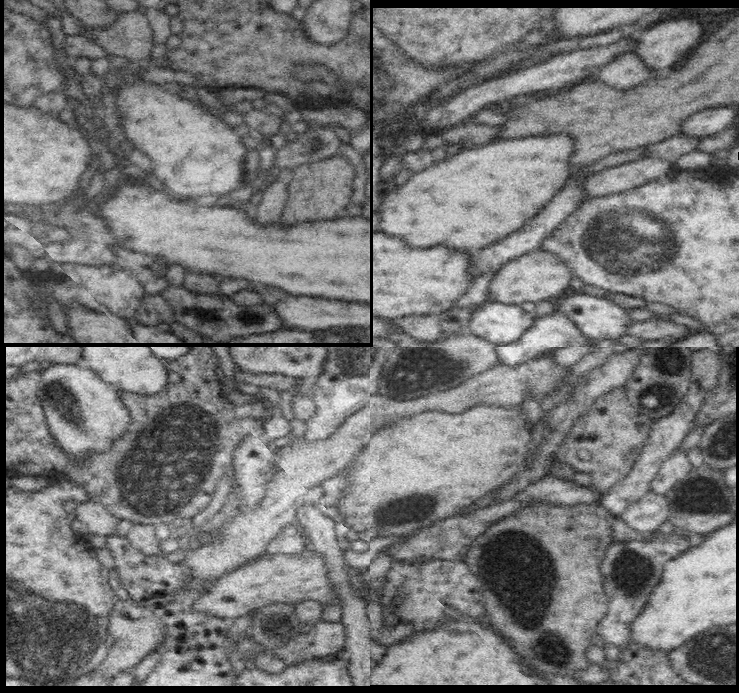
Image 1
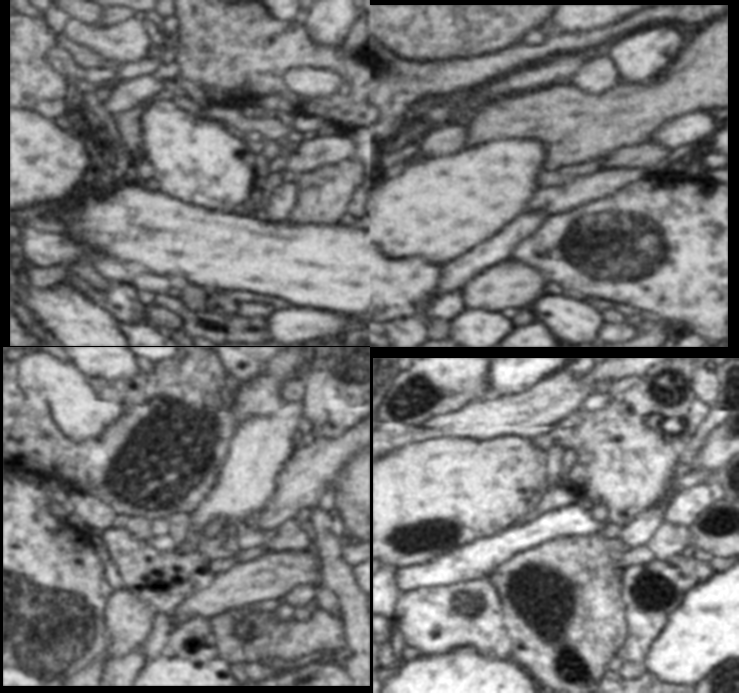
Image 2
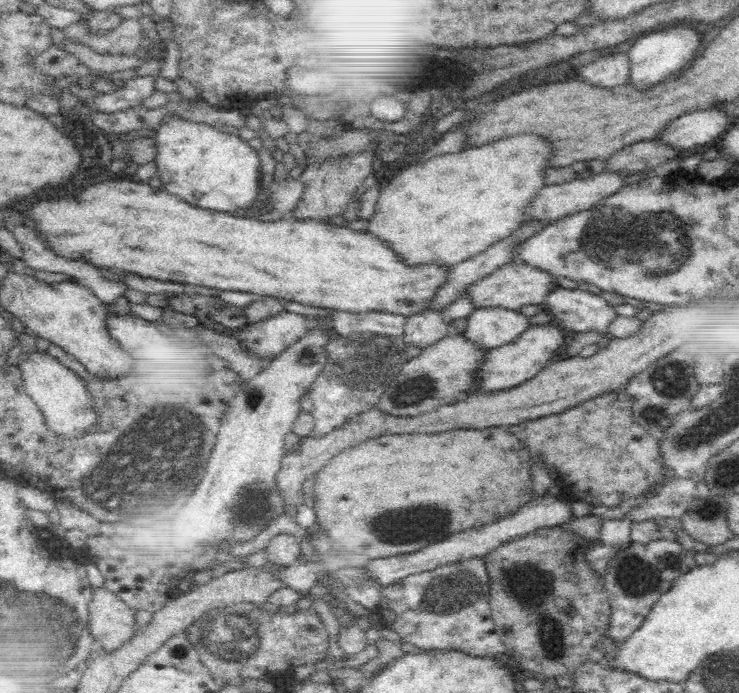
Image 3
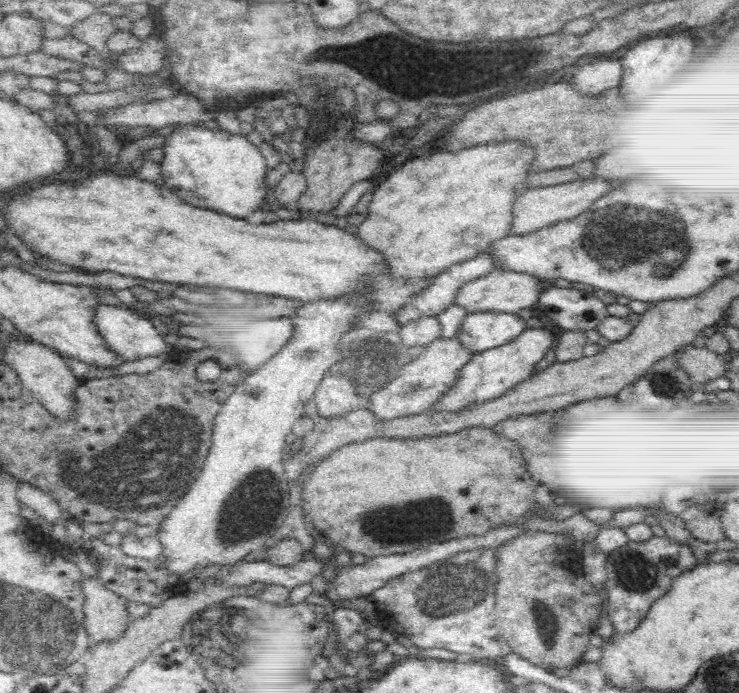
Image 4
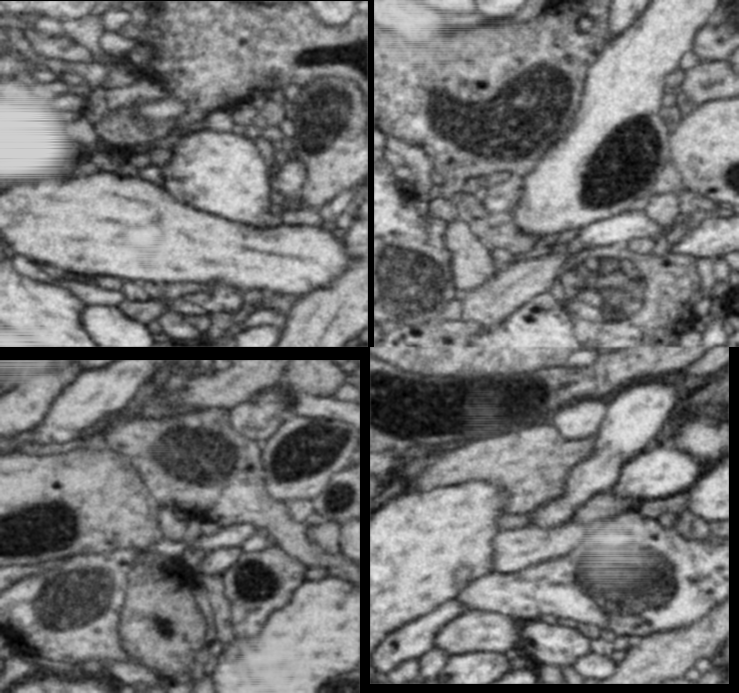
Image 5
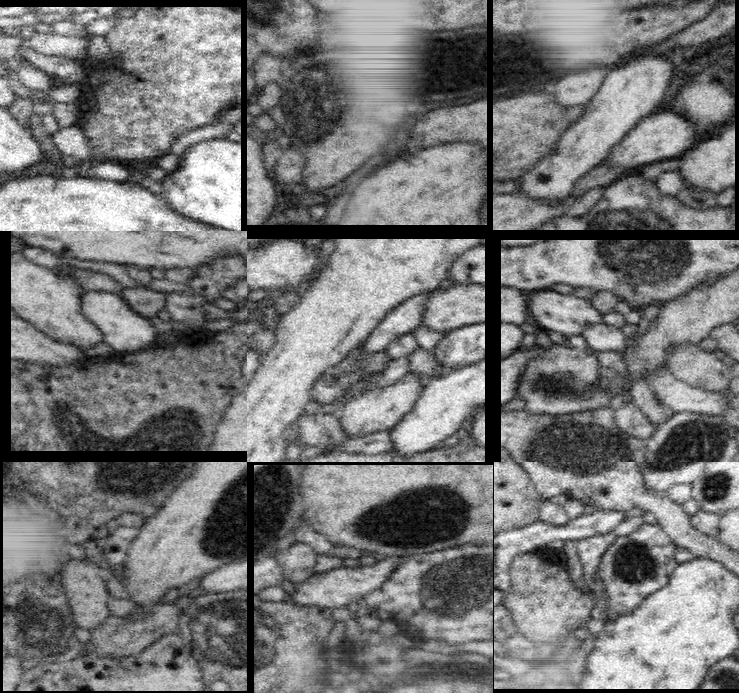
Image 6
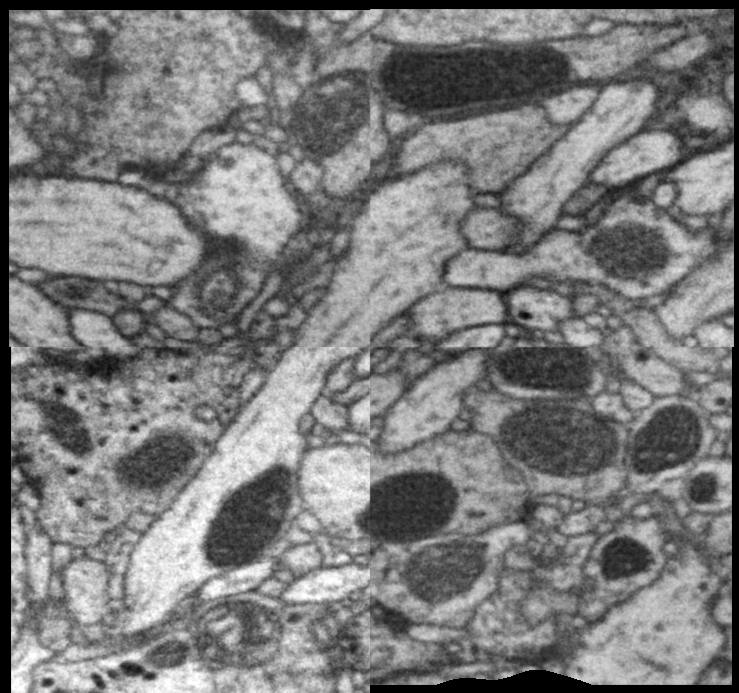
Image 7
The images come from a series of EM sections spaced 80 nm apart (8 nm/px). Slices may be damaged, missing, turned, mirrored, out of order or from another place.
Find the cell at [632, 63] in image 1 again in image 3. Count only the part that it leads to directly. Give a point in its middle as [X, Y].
[612, 71]

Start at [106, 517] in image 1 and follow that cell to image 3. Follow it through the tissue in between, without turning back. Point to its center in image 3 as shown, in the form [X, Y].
[70, 518]

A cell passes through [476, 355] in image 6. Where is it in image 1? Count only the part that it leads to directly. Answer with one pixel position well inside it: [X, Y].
[501, 324]

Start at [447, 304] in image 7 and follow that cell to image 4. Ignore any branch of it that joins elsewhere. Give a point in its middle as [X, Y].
[500, 292]

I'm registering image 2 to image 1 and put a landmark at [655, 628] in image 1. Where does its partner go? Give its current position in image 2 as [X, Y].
[679, 654]

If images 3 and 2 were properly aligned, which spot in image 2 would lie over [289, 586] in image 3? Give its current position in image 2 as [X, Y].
[302, 579]

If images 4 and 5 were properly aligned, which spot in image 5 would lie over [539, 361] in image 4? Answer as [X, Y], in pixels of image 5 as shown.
[159, 374]

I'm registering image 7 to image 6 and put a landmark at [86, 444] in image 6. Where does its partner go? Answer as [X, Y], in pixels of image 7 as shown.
[86, 454]

